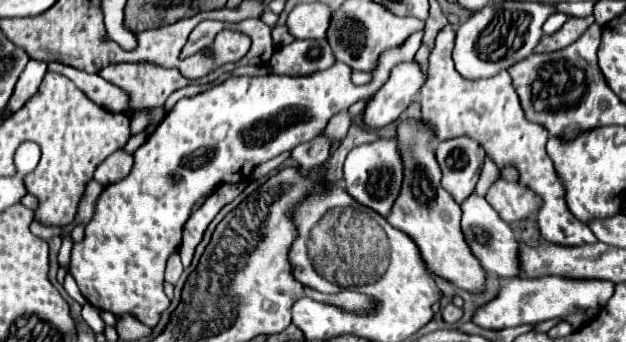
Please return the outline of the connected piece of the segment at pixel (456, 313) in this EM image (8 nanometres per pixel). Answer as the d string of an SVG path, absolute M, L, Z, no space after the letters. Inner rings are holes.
M450 302L450 304L442 310L442 318L444 318L446 322L450 322L450 324L456 324L456 322L462 318L462 310Z

